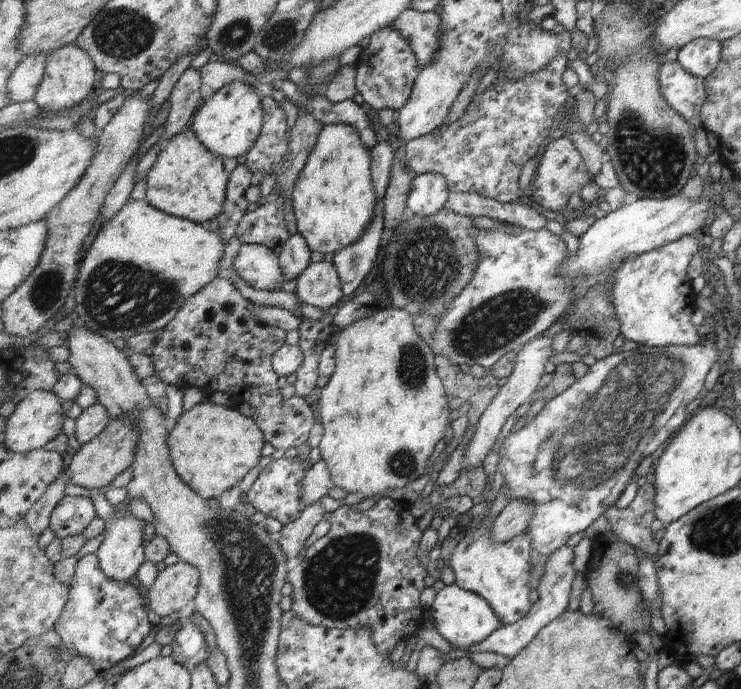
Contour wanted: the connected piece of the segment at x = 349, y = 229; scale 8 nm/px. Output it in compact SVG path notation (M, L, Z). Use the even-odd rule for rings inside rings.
M347 123L324 126L314 151L297 179L291 198L299 233L305 237L312 250L334 255L356 243L375 219L376 204L379 203L372 181L372 153L362 140L360 129Z

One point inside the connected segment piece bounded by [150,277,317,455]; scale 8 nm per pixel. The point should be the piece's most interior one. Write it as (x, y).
(215, 343)

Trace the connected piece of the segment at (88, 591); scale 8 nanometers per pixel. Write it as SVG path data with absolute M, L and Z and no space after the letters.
M95 552L79 561L75 580L69 588L69 602L54 630L59 633L73 658L79 655L89 659L96 672L100 673L133 656L153 627L147 616L149 607L144 604L139 590L130 583L119 582L105 575Z

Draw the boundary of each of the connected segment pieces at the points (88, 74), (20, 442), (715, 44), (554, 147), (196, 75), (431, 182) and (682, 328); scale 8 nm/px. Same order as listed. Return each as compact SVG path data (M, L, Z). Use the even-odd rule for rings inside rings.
M76 43L65 45L63 48L52 52L47 59L44 79L41 81L39 90L34 101L39 108L45 109L47 114L52 111L65 110L87 98L92 90L98 86L96 66L92 56Z
M36 390L16 405L6 424L5 444L13 452L26 453L42 449L51 440L62 441L63 400L55 391Z
M695 39L680 48L677 60L685 72L704 79L720 60L720 46L720 41L713 39Z
M568 136L559 137L551 141L542 154L531 183L530 198L535 205L539 204L553 211L562 211L569 204L571 196L579 194L591 180L593 174L588 169L580 150Z
M187 69L168 98L170 109L162 140L167 141L191 125L191 120L204 102L202 98L202 74L199 70Z
M442 174L417 175L408 196L409 212L421 216L437 214L447 206L451 193L448 180Z
M685 235L664 247L631 255L614 267L614 275L608 279L613 284L613 303L625 338L650 347L688 347L706 337L701 335L701 328L693 324L696 296L693 296L689 278L685 276L685 268L697 250L699 248L693 235Z

